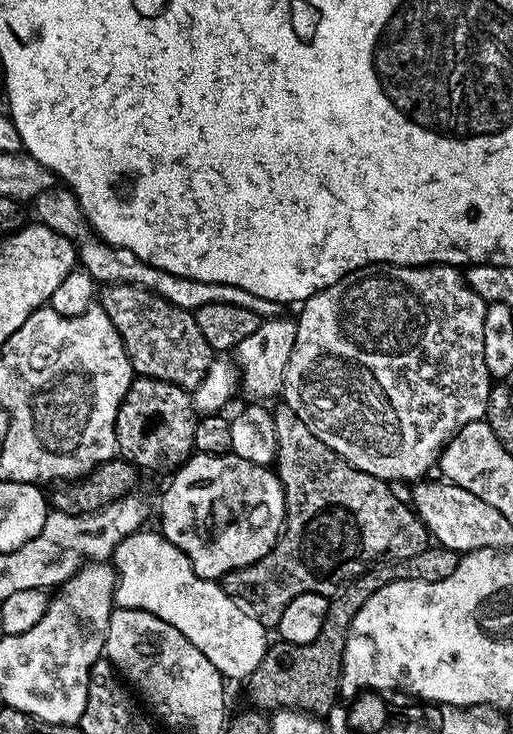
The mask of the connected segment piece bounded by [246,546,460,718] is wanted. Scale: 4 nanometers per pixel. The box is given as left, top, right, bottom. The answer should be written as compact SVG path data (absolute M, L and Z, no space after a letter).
M430 546L414 558L384 562L365 570L329 603L328 617L318 638L314 638L314 642L305 644L276 642L269 647L260 665L246 681L248 696L253 700L249 701L260 710L269 710L268 708L295 710L309 713L317 718L327 717L328 711L337 707L340 696L340 671L344 661L348 625L352 622L352 615L362 607L366 598L370 598L370 594L382 590L382 586L395 580L438 582L442 578L450 578L459 561L460 556L454 550Z

